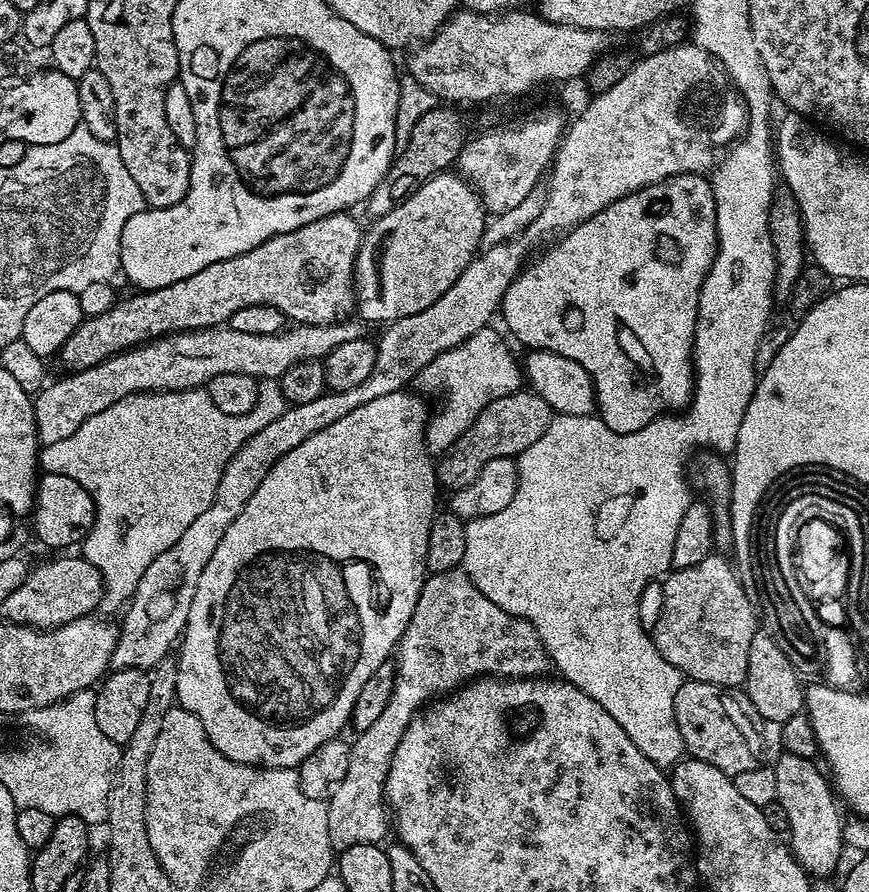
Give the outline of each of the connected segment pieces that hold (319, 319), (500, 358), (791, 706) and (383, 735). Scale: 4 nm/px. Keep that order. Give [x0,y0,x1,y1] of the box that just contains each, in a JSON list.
[[58,212,362,372],[414,326,521,458],[742,630,806,726],[327,570,544,852]]

